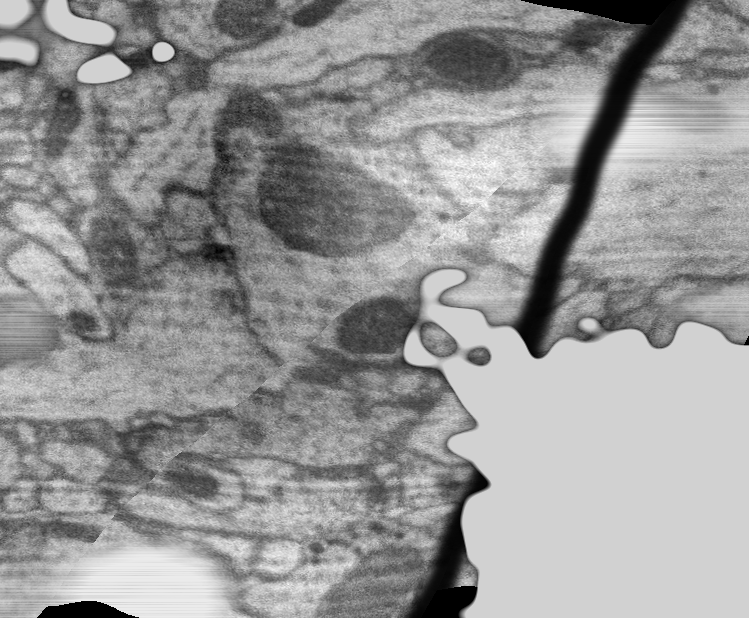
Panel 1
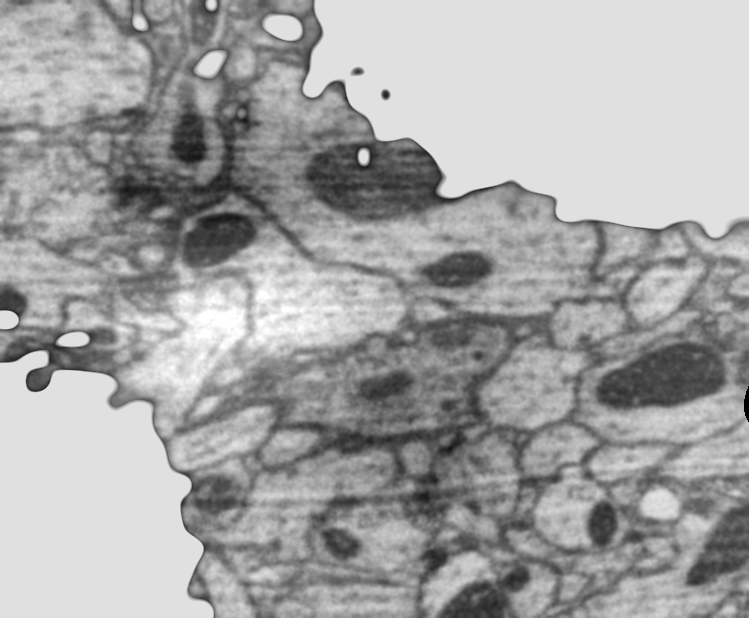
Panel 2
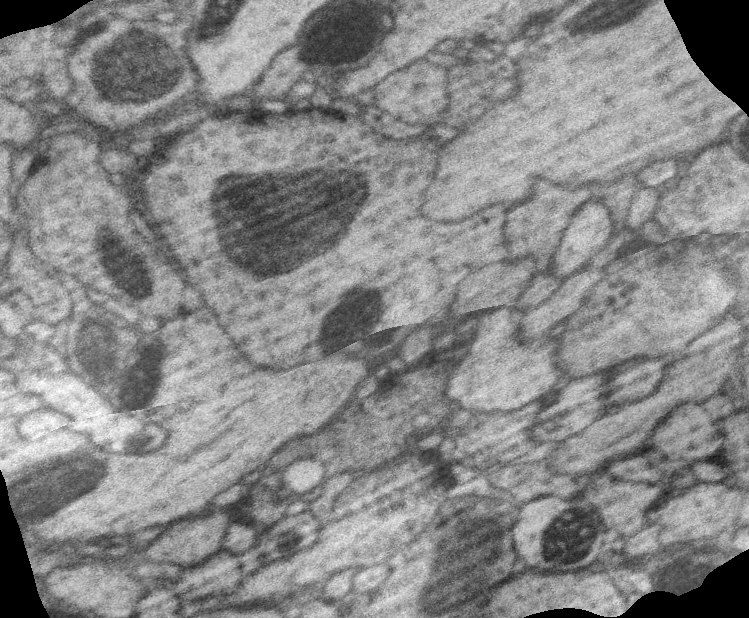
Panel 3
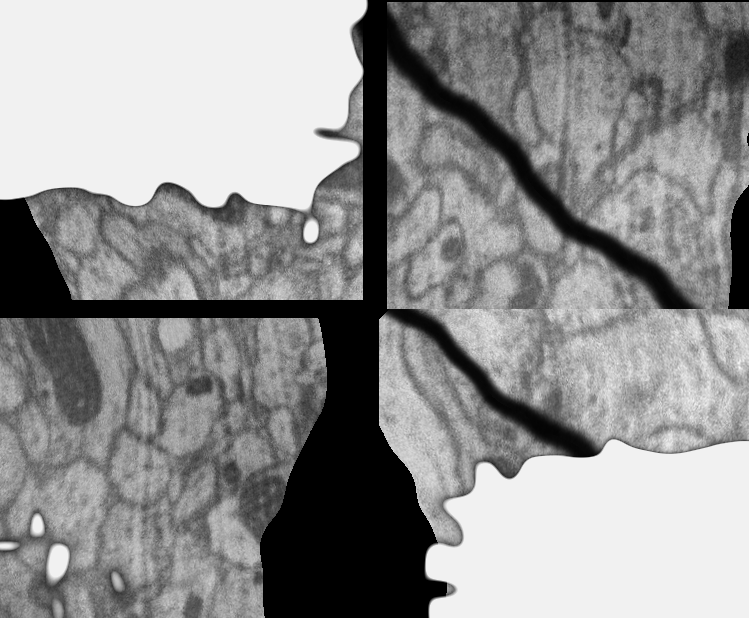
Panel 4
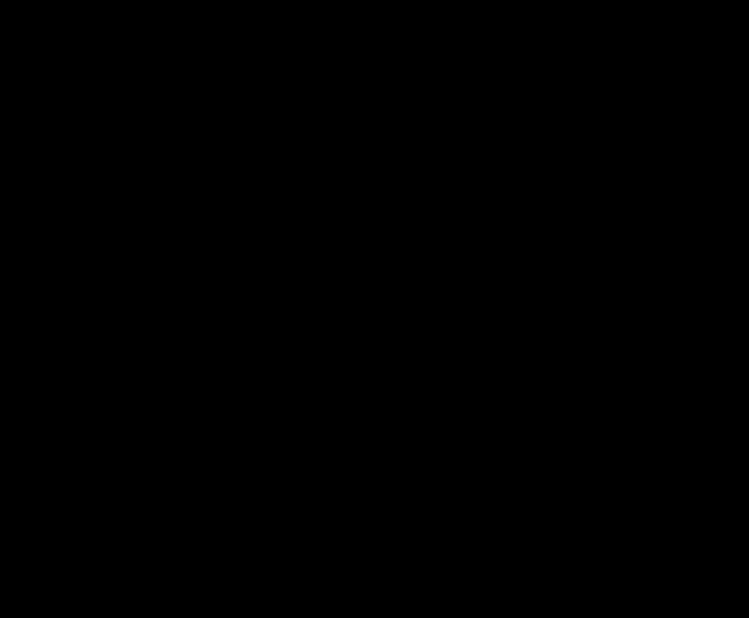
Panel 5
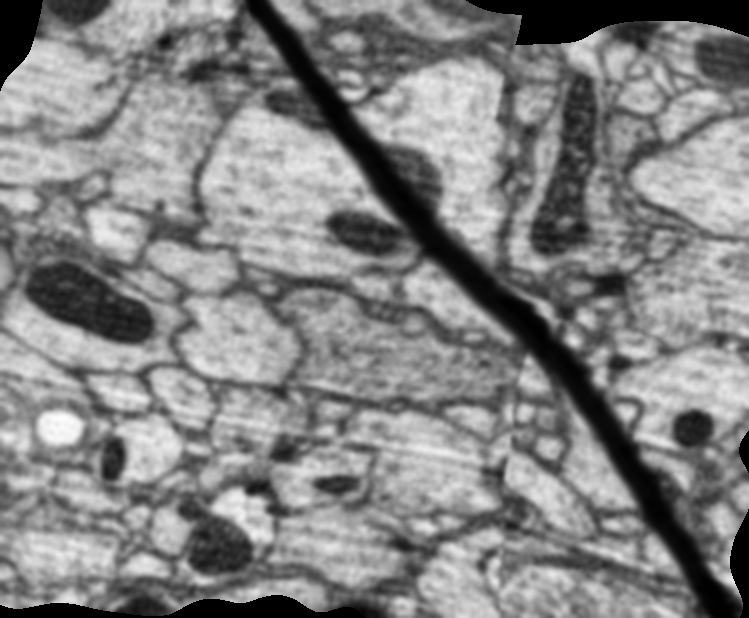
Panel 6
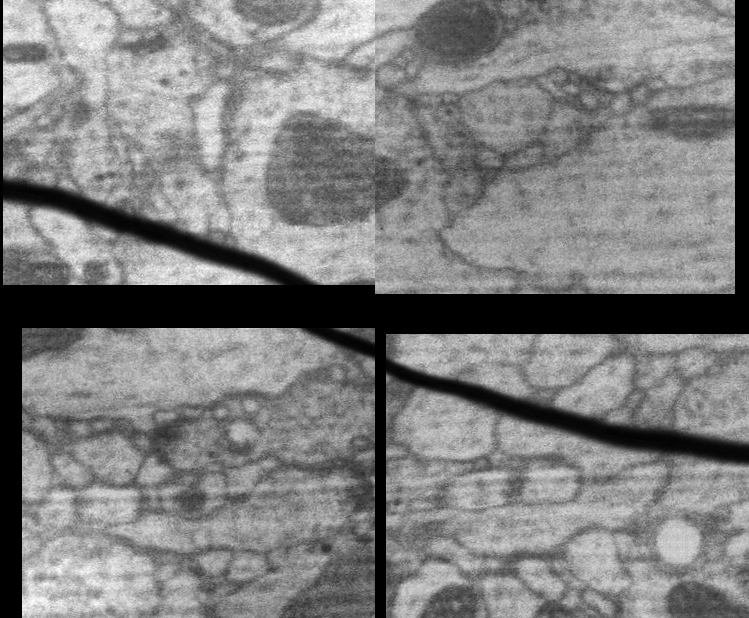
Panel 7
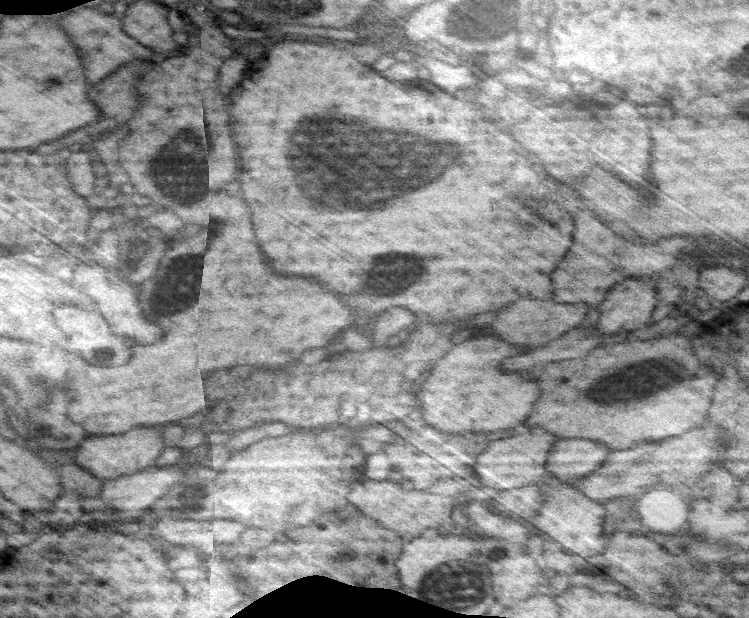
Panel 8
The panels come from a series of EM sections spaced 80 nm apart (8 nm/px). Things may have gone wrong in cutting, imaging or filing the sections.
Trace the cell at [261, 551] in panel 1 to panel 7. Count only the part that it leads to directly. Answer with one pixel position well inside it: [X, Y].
[245, 567]

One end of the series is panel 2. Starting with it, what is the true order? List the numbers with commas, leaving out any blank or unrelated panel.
2, 6, 4, 8, 3, 7, 1

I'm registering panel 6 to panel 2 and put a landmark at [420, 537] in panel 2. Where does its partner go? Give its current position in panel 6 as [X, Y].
[281, 471]

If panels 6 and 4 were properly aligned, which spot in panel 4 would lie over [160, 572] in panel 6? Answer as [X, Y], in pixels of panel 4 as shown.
[287, 440]

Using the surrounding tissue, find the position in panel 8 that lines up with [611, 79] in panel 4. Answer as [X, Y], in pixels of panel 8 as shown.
[297, 512]

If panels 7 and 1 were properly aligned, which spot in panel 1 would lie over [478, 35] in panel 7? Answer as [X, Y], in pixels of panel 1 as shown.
[498, 73]

